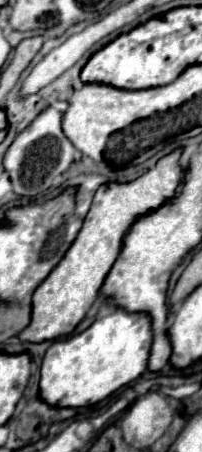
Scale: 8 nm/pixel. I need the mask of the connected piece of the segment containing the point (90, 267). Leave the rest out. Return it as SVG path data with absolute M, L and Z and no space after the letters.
M181 149L173 151L171 155L163 157L151 171L141 175L131 183L105 183L97 189L91 209L83 221L83 227L61 259L61 263L49 273L49 277L37 287L33 293L33 309L31 309L31 323L19 333L21 341L29 343L43 343L55 341L59 337L69 335L77 323L85 317L89 307L99 297L99 289L103 279L111 271L127 229L135 219L149 213L149 209L161 207L167 199L171 199L179 185L183 183L185 171L179 167Z

